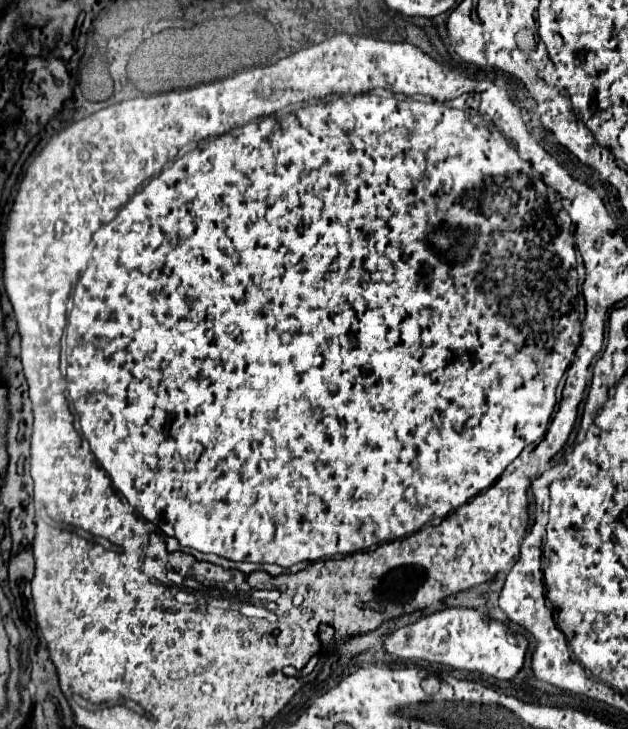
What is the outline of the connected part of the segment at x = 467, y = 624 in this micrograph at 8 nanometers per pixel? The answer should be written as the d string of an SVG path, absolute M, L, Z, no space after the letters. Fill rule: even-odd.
M447 607L433 615L427 615L407 627L393 631L385 639L385 649L397 660L427 660L431 663L451 665L455 669L477 671L485 677L507 681L525 661L528 641L522 635L517 645L507 641L507 627L499 621L485 619L483 613L467 607Z

